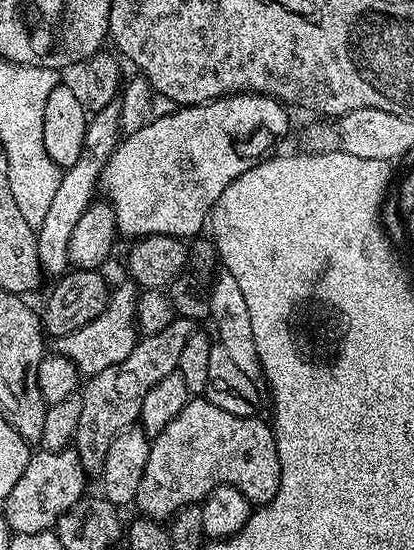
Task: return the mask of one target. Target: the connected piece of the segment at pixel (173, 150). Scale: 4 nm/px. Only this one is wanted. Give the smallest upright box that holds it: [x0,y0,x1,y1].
[99,94,288,240]

